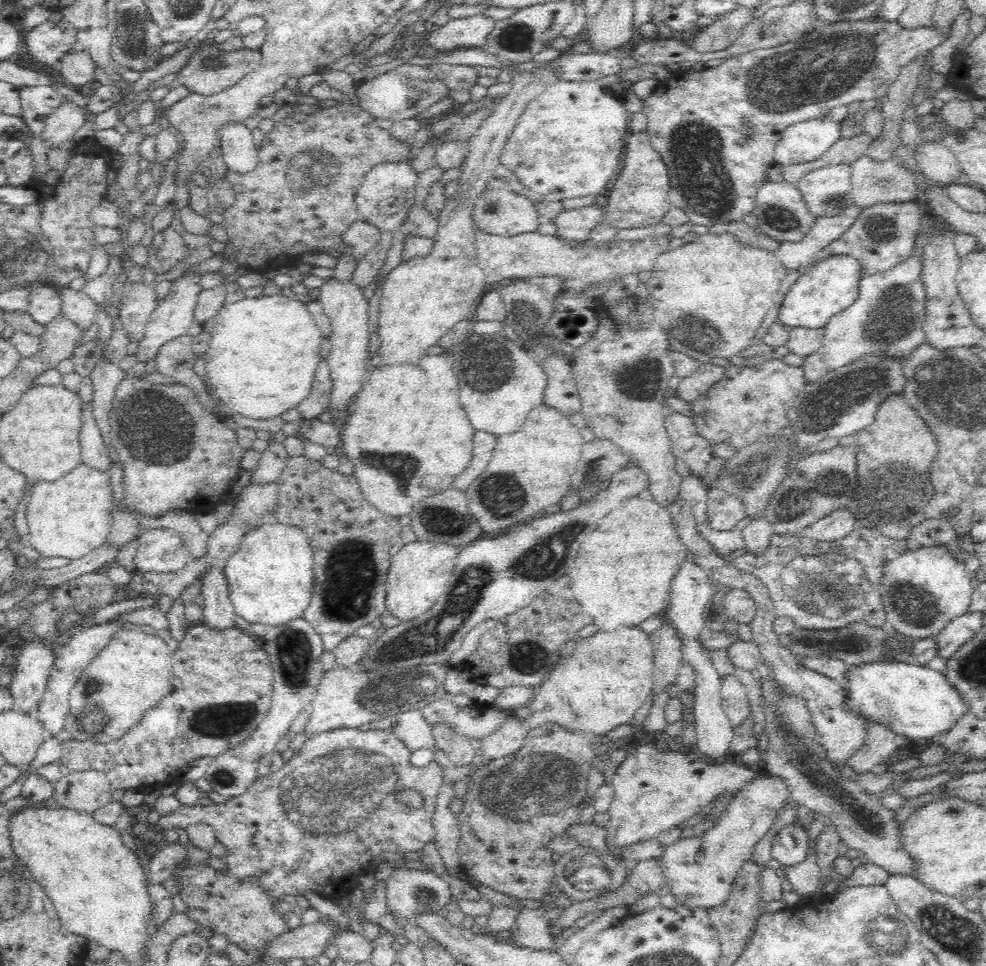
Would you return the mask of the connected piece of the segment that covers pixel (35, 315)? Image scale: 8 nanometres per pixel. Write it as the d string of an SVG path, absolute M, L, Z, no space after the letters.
M33 282L30 287L30 306L28 313L32 319L46 326L56 316L61 316L61 304L59 290L54 287L45 286L42 282Z

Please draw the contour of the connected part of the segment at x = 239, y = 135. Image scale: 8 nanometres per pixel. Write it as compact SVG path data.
M229 122L219 131L221 155L228 169L248 174L258 166L258 150L244 122Z

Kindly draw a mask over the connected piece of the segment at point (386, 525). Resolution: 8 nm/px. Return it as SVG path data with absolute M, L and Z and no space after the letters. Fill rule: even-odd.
M292 456L286 462L286 468L277 478L279 486L277 507L273 521L290 524L307 532L308 541L314 552L314 590L310 606L303 618L322 637L324 650L333 651L347 636L361 627L372 624L382 614L388 613L386 607L386 580L391 559L401 550L399 519L383 514L371 506L360 490L357 478L352 474L343 474L336 469L324 467L322 462L314 462L308 457Z

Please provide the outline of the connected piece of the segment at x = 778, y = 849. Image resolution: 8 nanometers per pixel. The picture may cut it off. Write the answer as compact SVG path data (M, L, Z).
M788 824L772 839L772 856L781 865L792 866L802 862L809 851L809 837L802 827Z

